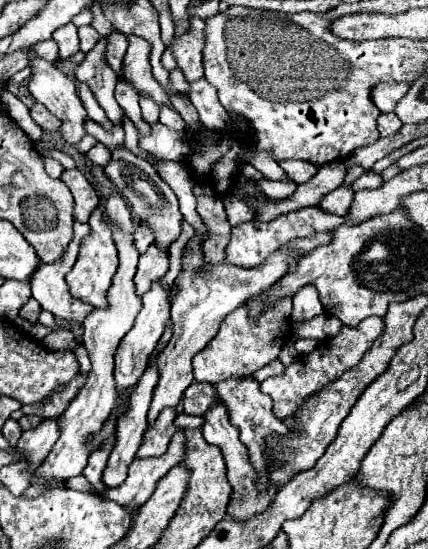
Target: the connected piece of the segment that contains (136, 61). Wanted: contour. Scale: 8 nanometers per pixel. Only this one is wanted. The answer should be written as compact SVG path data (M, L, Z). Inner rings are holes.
M128 36L128 42L130 42L130 46L126 50L124 66L122 66L122 72L118 74L118 80L132 84L140 96L150 96L158 106L174 108L166 90L154 80L154 76L150 72L150 62L148 62L150 44L136 36Z

